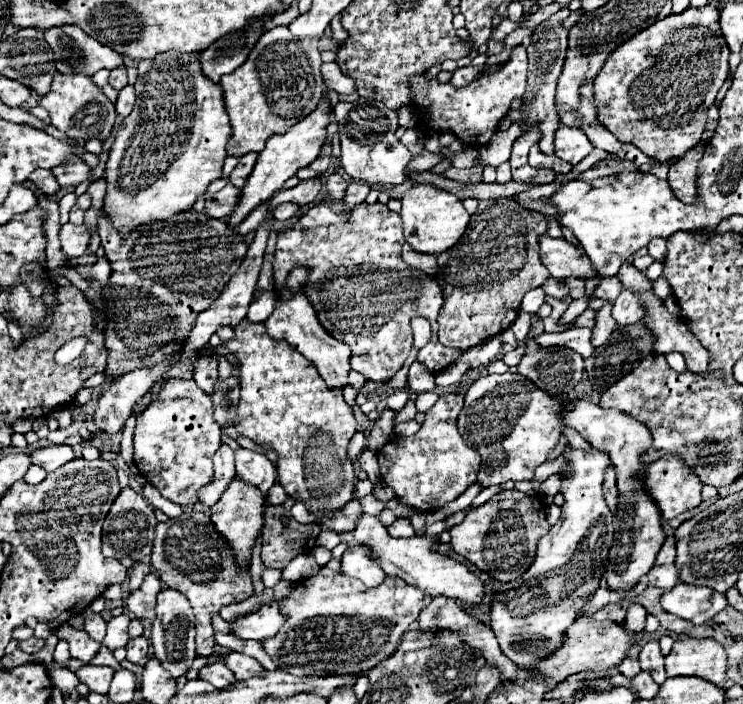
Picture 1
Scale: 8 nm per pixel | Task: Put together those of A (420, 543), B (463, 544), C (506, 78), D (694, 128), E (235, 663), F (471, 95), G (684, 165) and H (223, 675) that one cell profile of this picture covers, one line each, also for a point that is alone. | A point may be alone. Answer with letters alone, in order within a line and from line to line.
A
B
C F
D
E
G
H

